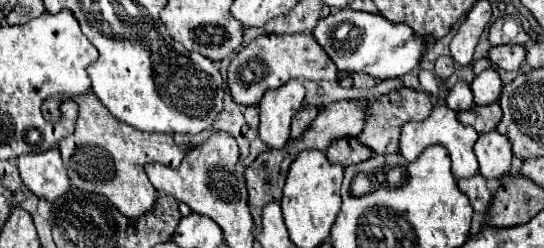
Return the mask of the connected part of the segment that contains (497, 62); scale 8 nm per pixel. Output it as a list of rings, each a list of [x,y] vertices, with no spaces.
[[[498,45],[490,47],[488,59],[494,67],[504,71],[520,71],[526,59],[526,47],[522,45]]]

